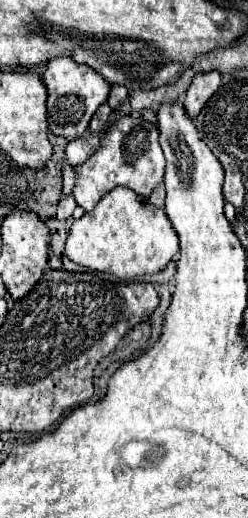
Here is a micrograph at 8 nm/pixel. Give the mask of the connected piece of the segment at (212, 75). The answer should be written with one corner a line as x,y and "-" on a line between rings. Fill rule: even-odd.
211,70
211,72
195,74
185,96
185,110
189,112
189,116
197,116
219,86
221,86
221,72

